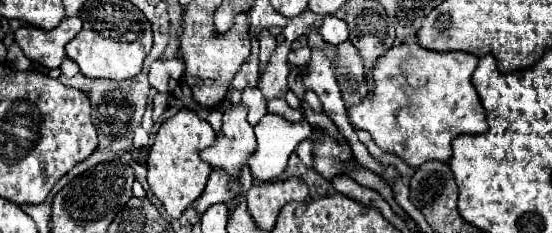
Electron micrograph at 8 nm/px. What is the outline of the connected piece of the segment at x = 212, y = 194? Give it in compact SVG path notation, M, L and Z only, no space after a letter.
M213 170L209 174L209 180L207 180L207 186L205 186L203 194L199 196L199 200L195 204L195 210L201 216L209 206L219 204L223 200L233 200L239 192L241 192L241 182L235 184L227 176L223 176L221 170Z

